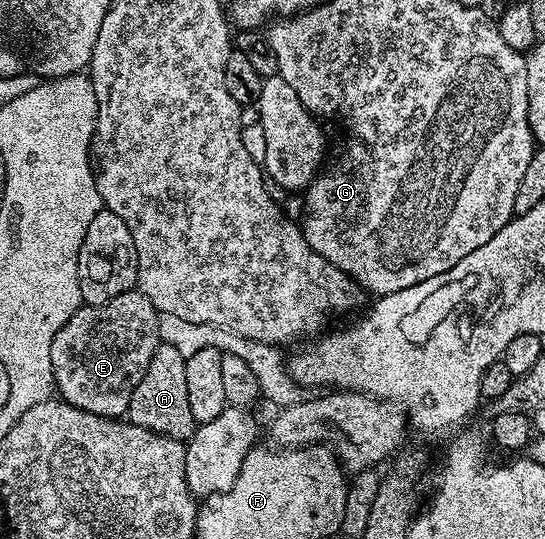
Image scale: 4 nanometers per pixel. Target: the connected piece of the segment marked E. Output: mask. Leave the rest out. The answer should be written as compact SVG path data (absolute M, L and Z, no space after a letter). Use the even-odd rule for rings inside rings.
M138 289L117 295L107 303L80 308L66 318L52 339L54 386L69 405L91 414L122 418L129 410L132 391L161 343L157 309Z

